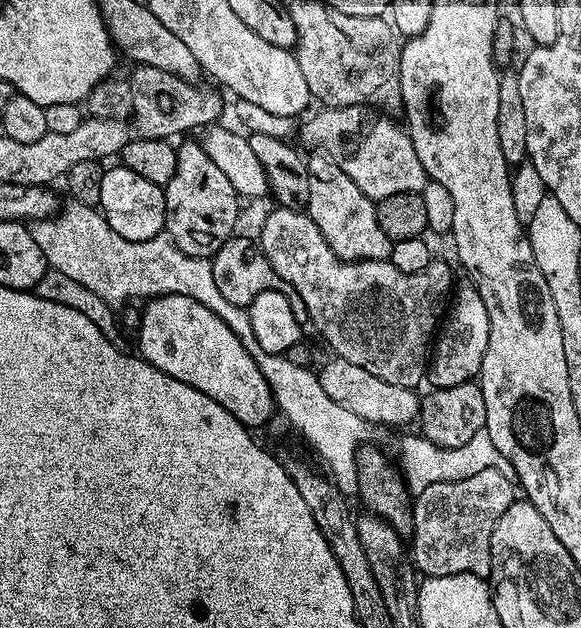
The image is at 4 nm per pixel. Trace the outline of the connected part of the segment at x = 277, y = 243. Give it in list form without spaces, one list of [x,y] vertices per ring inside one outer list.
[[[275,207],[264,219],[257,245],[265,259],[269,259],[273,271],[277,271],[277,275],[281,275],[281,279],[285,279],[285,283],[301,295],[301,303],[305,303],[310,322],[315,322],[334,356],[357,363],[357,367],[365,367],[365,371],[377,375],[377,379],[385,379],[385,383],[413,390],[420,388],[419,384],[429,373],[429,350],[453,293],[451,269],[445,262],[432,259],[429,267],[406,273],[397,271],[390,260],[342,261],[330,249],[325,236],[306,212],[282,207]]]

